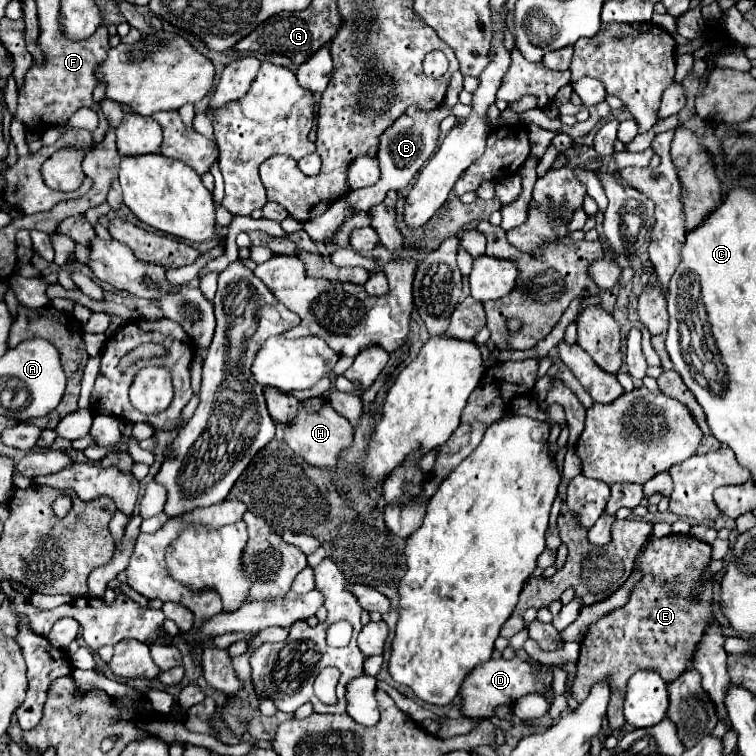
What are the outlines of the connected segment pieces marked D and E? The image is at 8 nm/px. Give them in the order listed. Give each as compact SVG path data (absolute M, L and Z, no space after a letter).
M513 656L509 660L505 658L491 658L479 666L475 666L465 682L461 682L459 688L459 708L465 718L491 718L495 716L495 708L499 706L513 706L519 698L527 694L545 694L547 688L553 682L553 666L539 664L539 670L529 660L523 660L519 656Z
M671 534L667 538L653 540L637 560L643 570L643 578L637 582L627 606L599 618L599 622L595 622L583 638L573 698L583 702L595 682L609 680L611 700L607 718L611 730L619 730L625 724L623 694L631 674L649 668L659 672L659 676L669 684L679 678L693 660L693 652L701 642L703 628L711 618L711 584L705 584L699 600L689 600L689 594L697 586L703 566L711 562L709 554L711 546L689 534Z

